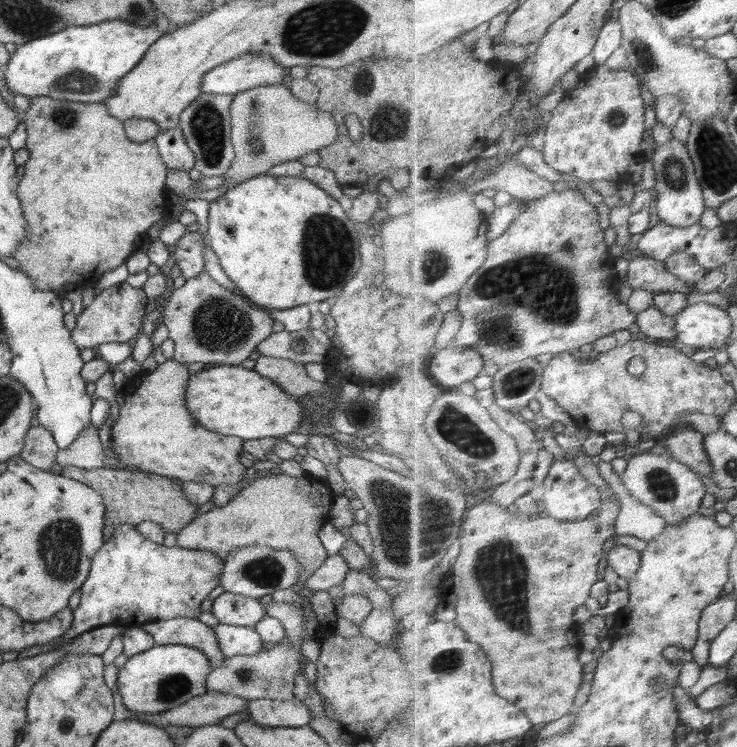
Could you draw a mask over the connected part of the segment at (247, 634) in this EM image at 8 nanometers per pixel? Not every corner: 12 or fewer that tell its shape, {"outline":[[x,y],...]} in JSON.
{"outline":[[213,627],[226,657],[256,654],[263,640],[254,627]]}

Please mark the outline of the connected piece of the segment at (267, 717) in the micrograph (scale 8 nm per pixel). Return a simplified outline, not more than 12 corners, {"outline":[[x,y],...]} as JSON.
{"outline":[[258,699],[245,710],[264,727],[304,727],[312,722],[308,705]]}

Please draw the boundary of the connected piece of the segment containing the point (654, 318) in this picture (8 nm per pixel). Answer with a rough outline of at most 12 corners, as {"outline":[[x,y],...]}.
{"outline":[[658,305],[639,314],[649,339],[674,343],[679,338],[675,315]]}

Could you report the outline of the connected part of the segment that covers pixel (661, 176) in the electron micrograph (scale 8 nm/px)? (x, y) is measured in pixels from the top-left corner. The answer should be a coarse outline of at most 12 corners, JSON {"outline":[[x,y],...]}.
{"outline":[[687,141],[652,156],[664,222],[690,227],[706,212]]}

